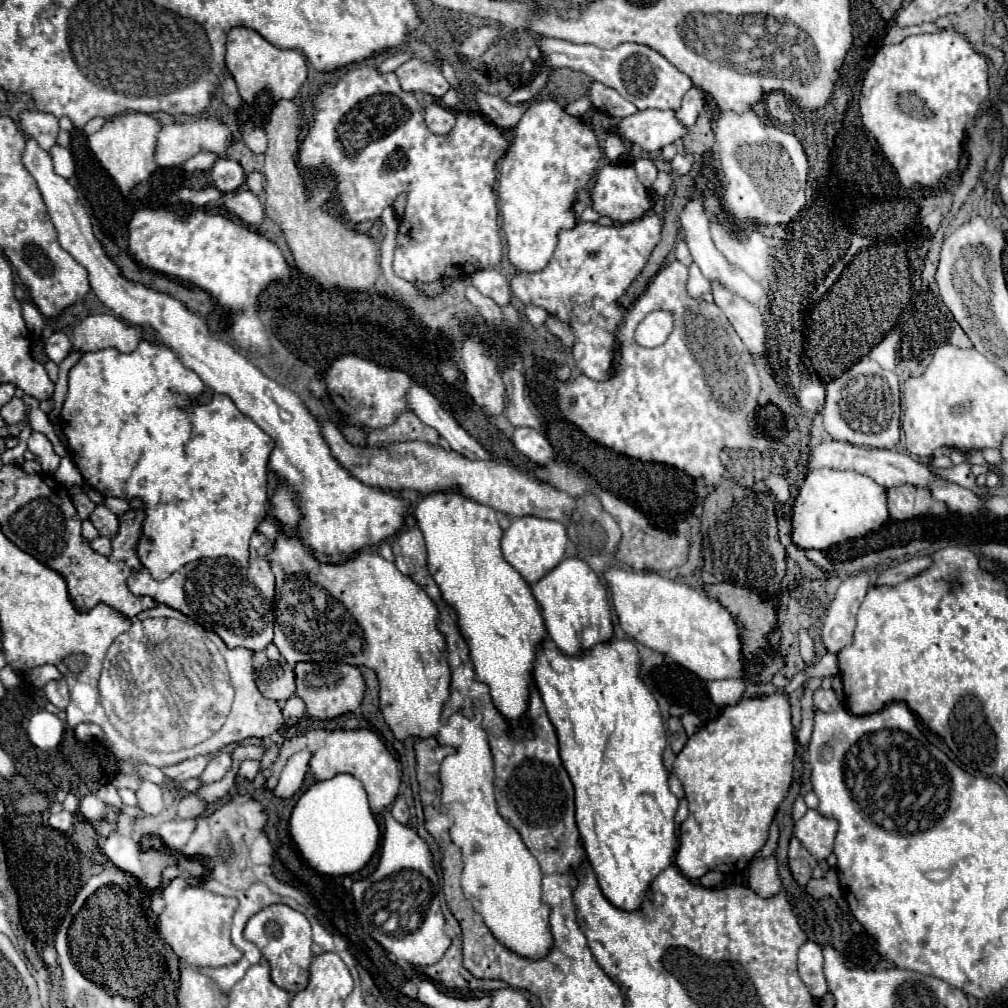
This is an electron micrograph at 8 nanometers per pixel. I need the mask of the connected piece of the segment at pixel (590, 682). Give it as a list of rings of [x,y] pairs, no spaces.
[[[546,639],[538,651],[534,681],[548,717],[558,733],[560,757],[576,791],[576,825],[586,857],[598,877],[604,897],[622,911],[638,911],[652,881],[672,865],[678,849],[674,813],[678,797],[668,789],[668,771],[662,765],[666,729],[656,699],[638,679],[638,651],[628,639],[600,643],[580,657],[562,655]]]

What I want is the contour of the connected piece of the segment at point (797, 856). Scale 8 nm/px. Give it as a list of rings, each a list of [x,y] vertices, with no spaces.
[[[798,839],[790,841],[788,863],[790,863],[790,871],[792,871],[794,879],[798,881],[800,887],[804,887],[808,883],[808,879],[812,877],[812,869],[816,865],[816,859],[810,855],[808,849],[804,849],[804,845]]]

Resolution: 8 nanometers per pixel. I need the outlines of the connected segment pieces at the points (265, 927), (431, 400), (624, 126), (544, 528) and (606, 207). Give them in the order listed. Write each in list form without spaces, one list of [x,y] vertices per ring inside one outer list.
[[[270,905],[256,913],[246,929],[244,929],[244,939],[254,943],[262,957],[270,963],[272,969],[272,981],[286,989],[288,993],[296,993],[308,985],[308,969],[312,963],[312,933],[310,933],[310,923],[308,919],[286,907],[286,905]]]
[[[412,383],[408,391],[408,407],[422,419],[422,423],[436,429],[454,451],[466,455],[468,459],[490,459],[488,451],[474,437],[470,437],[448,411],[442,409],[428,389]]]
[[[660,109],[638,111],[636,115],[622,119],[614,131],[616,131],[616,135],[640,145],[644,151],[660,151],[664,145],[674,143],[686,135],[686,127],[676,119],[676,113],[674,111],[660,111]]]
[[[520,517],[514,519],[510,527],[504,531],[502,555],[526,579],[526,583],[536,583],[564,559],[566,545],[568,545],[568,535],[566,527],[560,521],[550,521],[540,517]]]
[[[626,163],[608,164],[600,167],[594,175],[594,187],[590,189],[590,199],[592,199],[594,211],[598,211],[602,217],[610,217],[618,223],[630,223],[634,219],[640,219],[652,207],[646,187],[640,183],[634,167]]]

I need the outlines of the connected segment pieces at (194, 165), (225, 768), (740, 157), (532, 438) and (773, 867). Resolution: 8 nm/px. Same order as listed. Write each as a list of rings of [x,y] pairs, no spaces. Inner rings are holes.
[[[202,153],[202,155],[194,155],[192,159],[188,159],[182,167],[184,167],[184,171],[188,171],[188,173],[206,173],[206,171],[210,171],[212,169],[212,165],[214,165],[214,161],[218,159],[218,155],[214,153]]]
[[[218,753],[212,757],[212,761],[208,763],[206,771],[200,775],[202,783],[214,783],[214,781],[220,781],[232,767],[232,755],[230,753]]]
[[[722,111],[714,123],[714,133],[726,189],[722,207],[736,227],[746,227],[748,223],[786,225],[810,207],[806,195],[808,157],[792,133],[764,123],[752,111],[744,115]]]
[[[518,427],[514,431],[512,443],[524,457],[528,457],[530,461],[534,461],[538,465],[548,465],[556,459],[556,451],[548,443],[548,439],[542,433],[538,433],[536,429]]]
[[[776,857],[754,859],[748,869],[748,885],[752,891],[756,891],[764,899],[776,895],[782,889]]]

